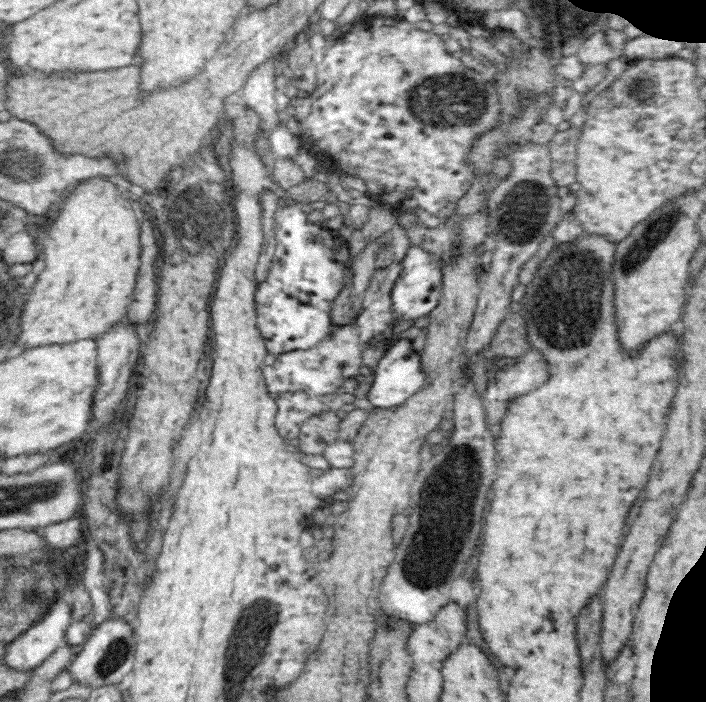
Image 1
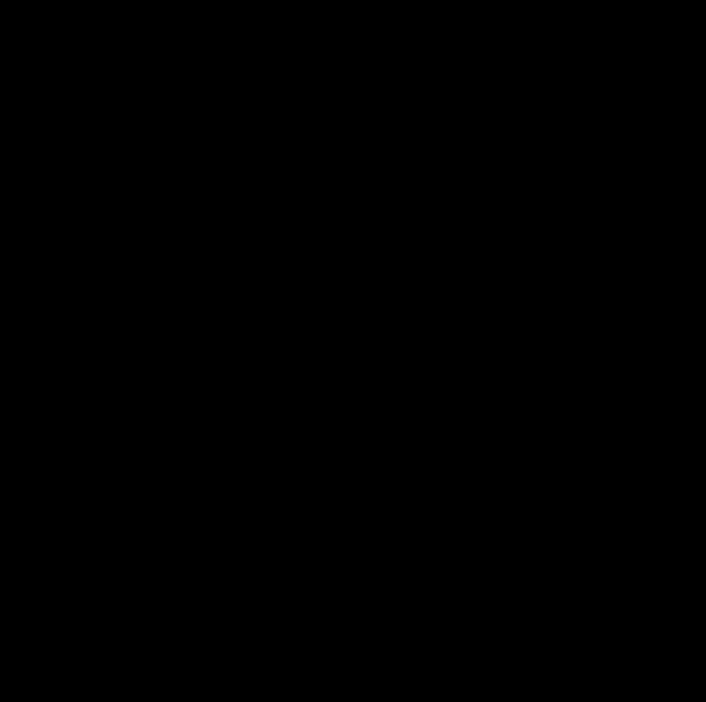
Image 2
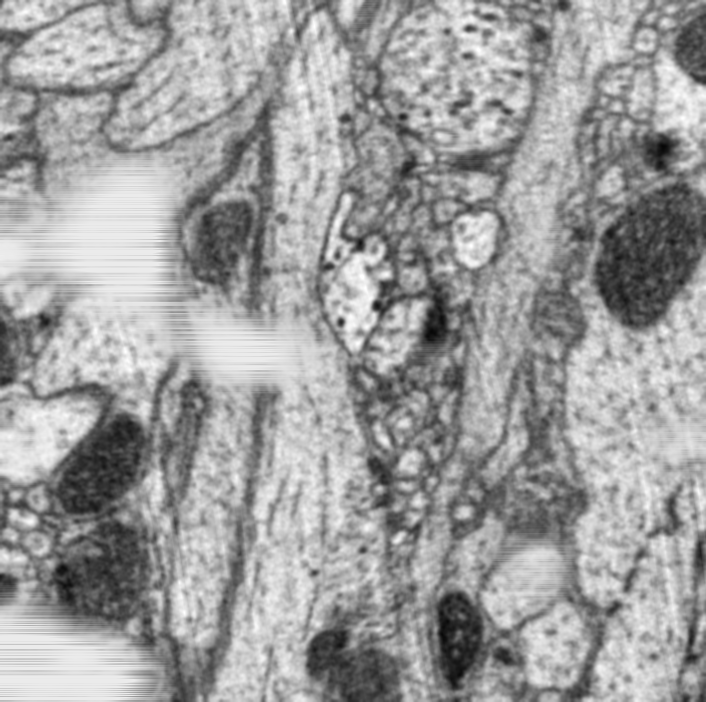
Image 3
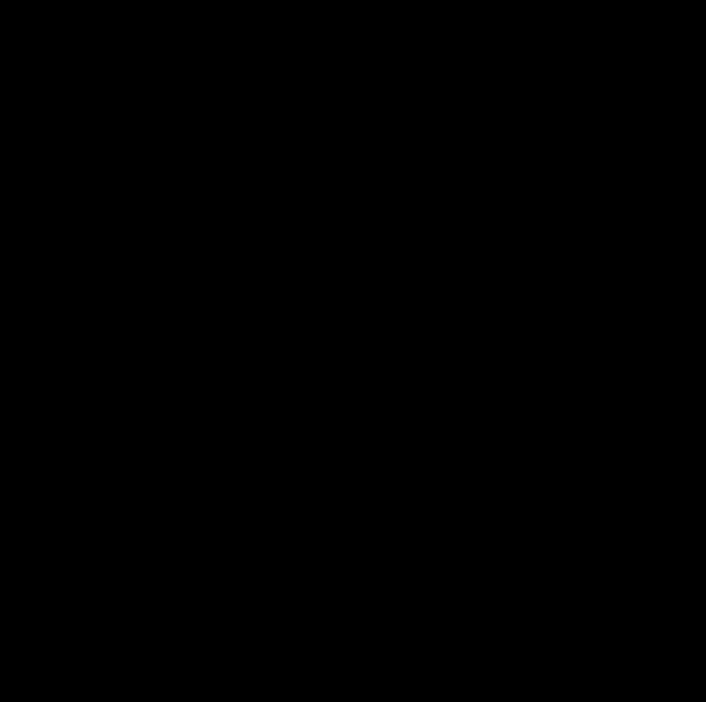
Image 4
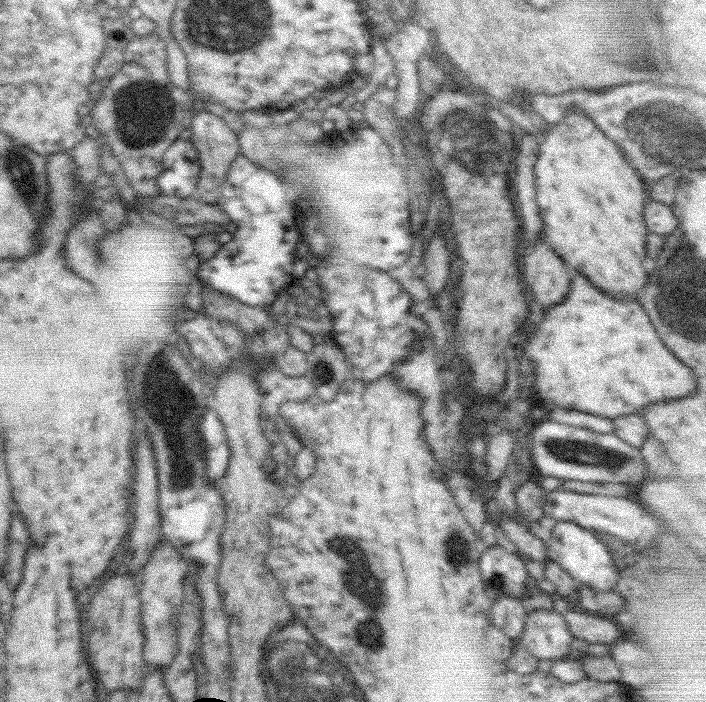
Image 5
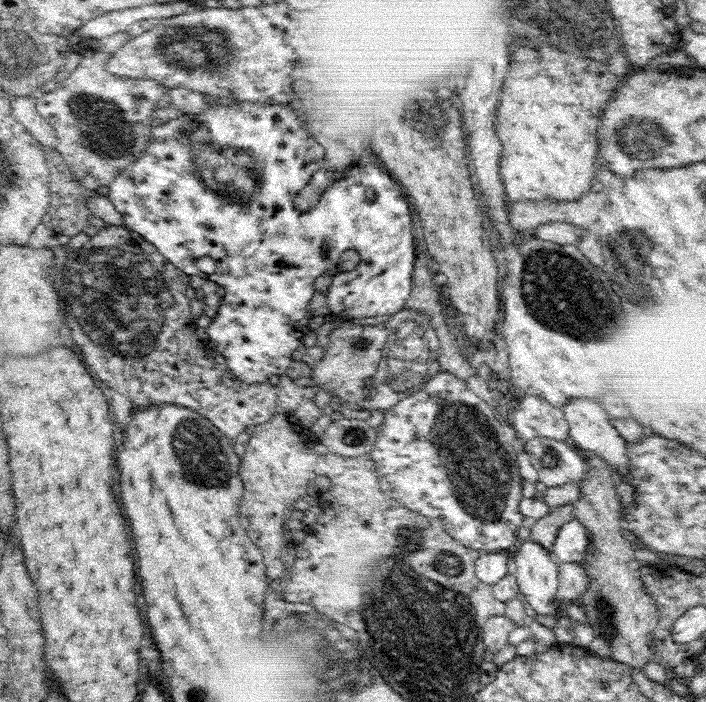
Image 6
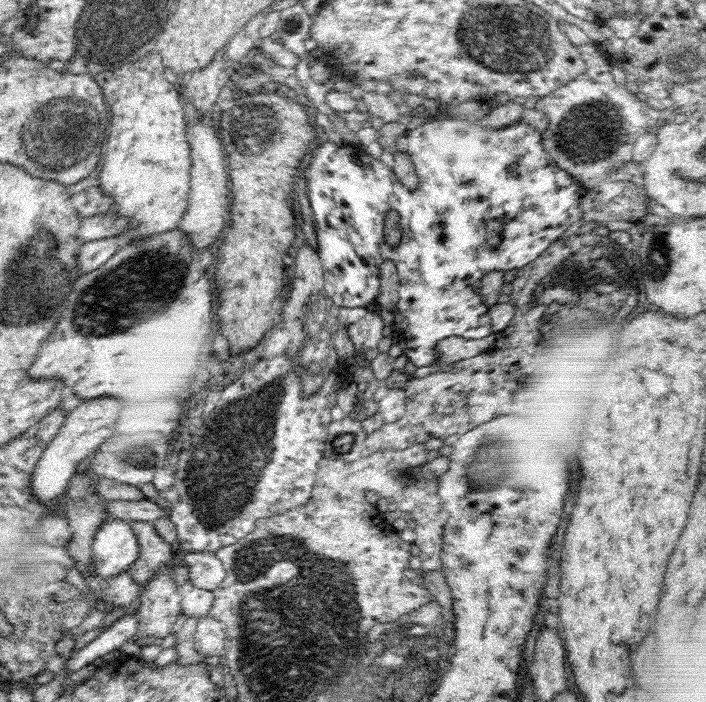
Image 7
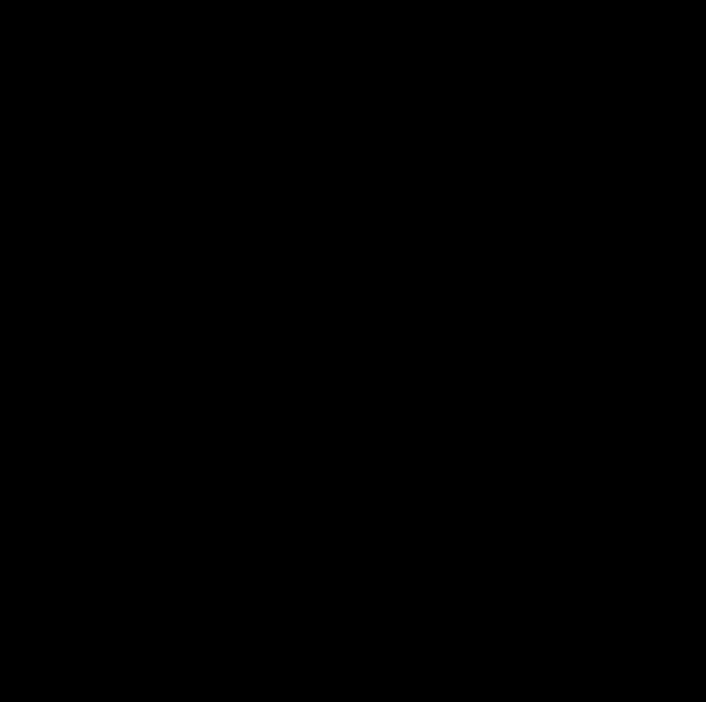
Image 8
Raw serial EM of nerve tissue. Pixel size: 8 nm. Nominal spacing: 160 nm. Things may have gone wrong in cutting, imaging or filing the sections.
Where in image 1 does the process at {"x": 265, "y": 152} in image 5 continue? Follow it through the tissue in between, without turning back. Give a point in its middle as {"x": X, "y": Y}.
{"x": 296, "y": 383}

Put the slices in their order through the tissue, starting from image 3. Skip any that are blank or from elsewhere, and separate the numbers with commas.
3, 1, 5, 7, 6

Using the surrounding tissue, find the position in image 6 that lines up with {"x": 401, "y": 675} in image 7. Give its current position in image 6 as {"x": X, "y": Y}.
{"x": 315, "y": 679}

